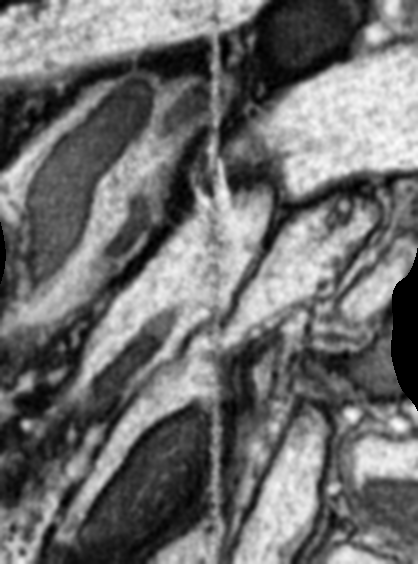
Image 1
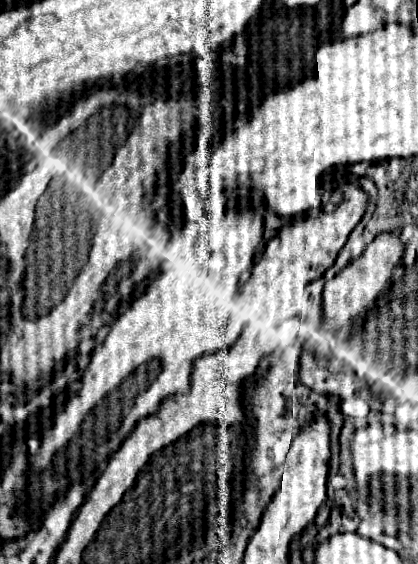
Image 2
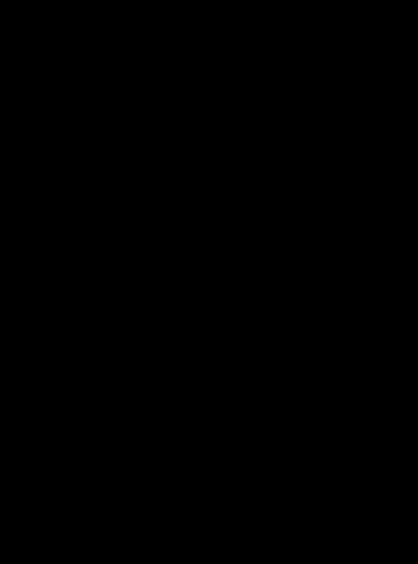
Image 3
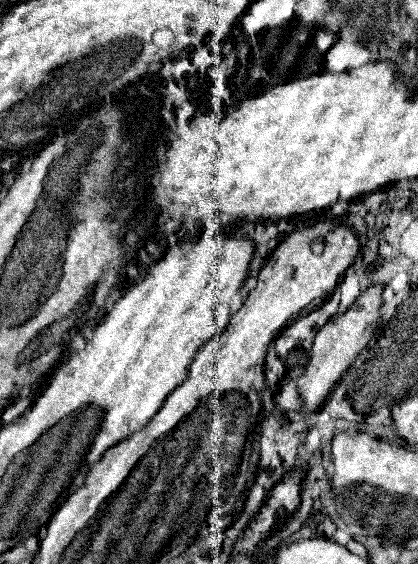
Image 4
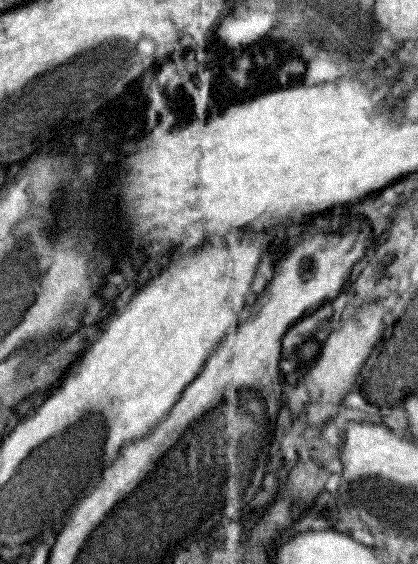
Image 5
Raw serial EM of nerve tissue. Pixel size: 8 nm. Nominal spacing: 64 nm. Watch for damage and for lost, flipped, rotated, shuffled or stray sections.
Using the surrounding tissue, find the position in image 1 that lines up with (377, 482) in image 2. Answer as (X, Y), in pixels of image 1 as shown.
(369, 491)

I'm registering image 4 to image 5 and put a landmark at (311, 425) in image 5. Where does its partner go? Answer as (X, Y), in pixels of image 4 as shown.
(295, 433)

